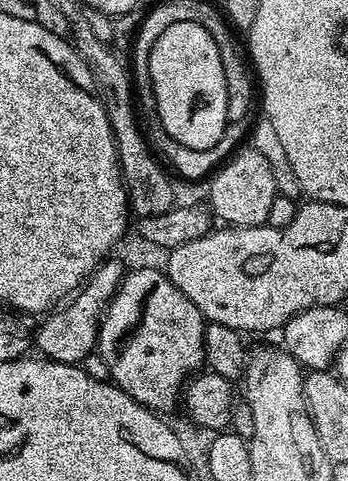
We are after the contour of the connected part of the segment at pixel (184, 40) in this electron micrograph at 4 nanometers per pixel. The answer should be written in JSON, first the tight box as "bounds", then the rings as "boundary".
{"bounds":[148,23,228,150],"boundary":[[[176,23],[169,26],[161,33],[156,40],[156,44],[152,44],[152,52],[148,56],[148,69],[151,72],[151,88],[155,94],[155,104],[164,130],[172,136],[172,140],[179,141],[187,148],[196,150],[207,150],[223,136],[225,126],[228,123],[228,84],[224,80],[224,64],[220,60],[220,48],[216,48],[216,40],[212,40],[212,36],[204,28],[200,28],[200,24]]]}

